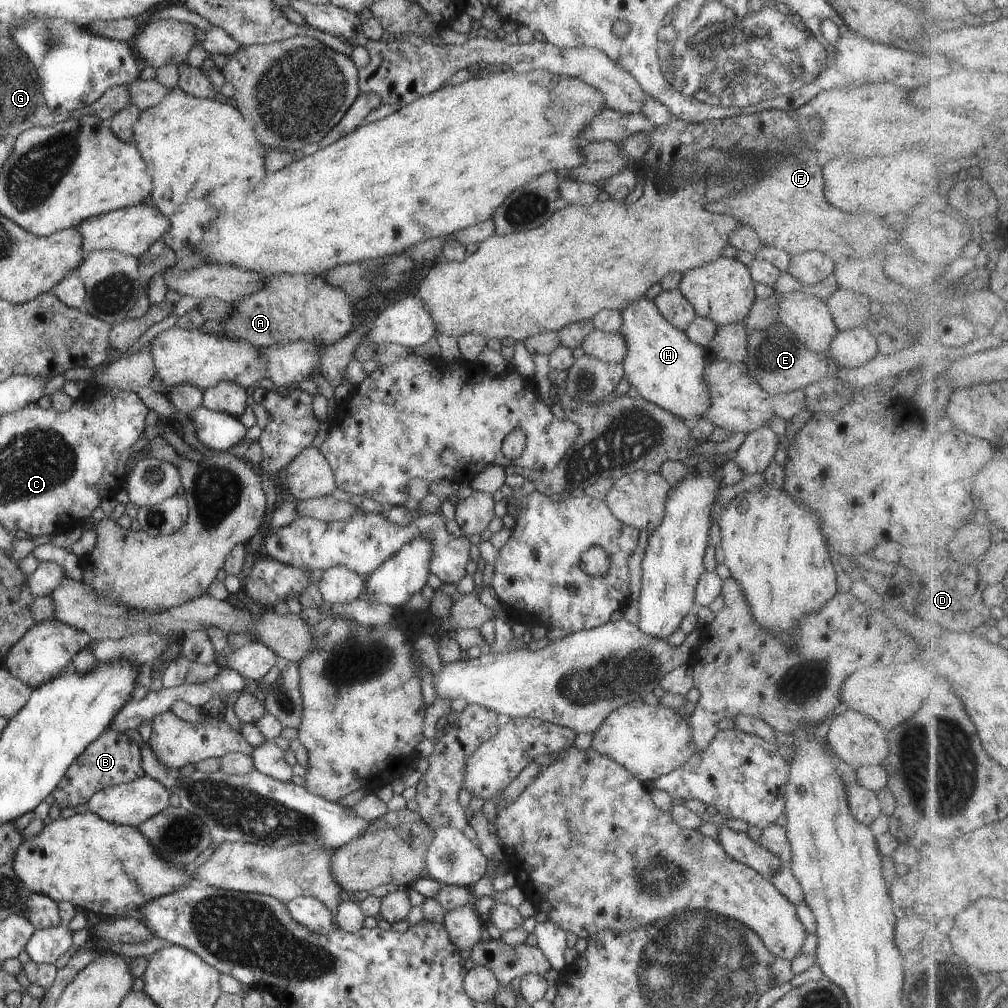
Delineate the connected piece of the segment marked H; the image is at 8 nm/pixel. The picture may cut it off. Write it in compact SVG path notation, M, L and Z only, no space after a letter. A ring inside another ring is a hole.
M645 296L621 310L621 314L619 332L628 344L623 362L625 377L636 388L638 397L679 416L689 425L695 424L710 408L710 392L704 380L708 364L705 347L692 342L685 331L674 328Z

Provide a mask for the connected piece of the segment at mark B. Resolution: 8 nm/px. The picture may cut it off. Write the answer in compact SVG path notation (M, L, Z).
M108 728L68 766L66 774L62 776L62 780L51 794L60 811L63 808L75 809L78 804L86 804L90 797L99 790L129 783L131 780L136 780L136 778L144 775L140 745L126 734Z

